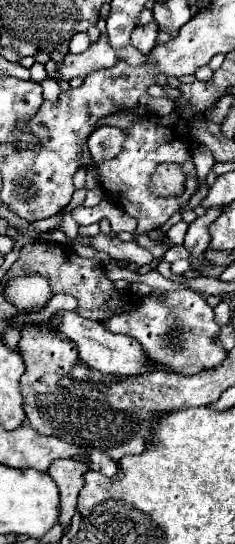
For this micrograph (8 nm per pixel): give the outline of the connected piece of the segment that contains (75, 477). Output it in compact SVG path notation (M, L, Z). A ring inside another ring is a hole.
M56 459L52 461L48 475L56 481L60 489L60 523L66 527L76 513L76 497L84 487L82 475L88 471L88 463L76 459Z

